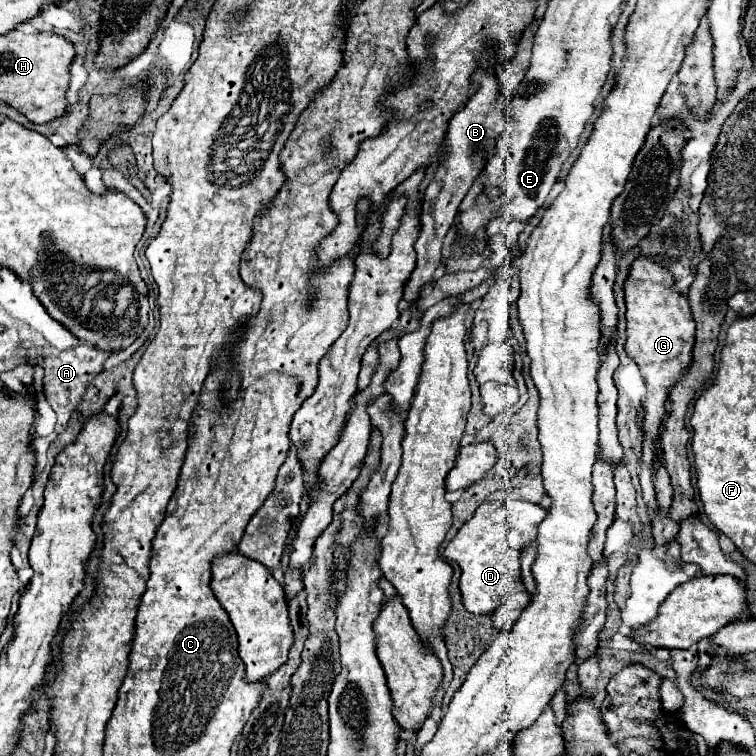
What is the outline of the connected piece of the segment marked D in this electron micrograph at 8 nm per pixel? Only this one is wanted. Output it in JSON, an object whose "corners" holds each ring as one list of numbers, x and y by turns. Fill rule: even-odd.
{"corners":[[484,502,478,506,476,514,458,530,454,540,446,546,444,556,448,560,454,560,462,570,460,594,462,594,464,608,468,612,492,614,498,608,498,604,502,606,506,602,513,605,513,599,514,602,516,600,517,609,524,609,524,606,528,604,528,590,526,590,522,576,520,576,520,552,536,540,538,524,544,518,546,518,546,510,538,504,532,504,532,502]]}

